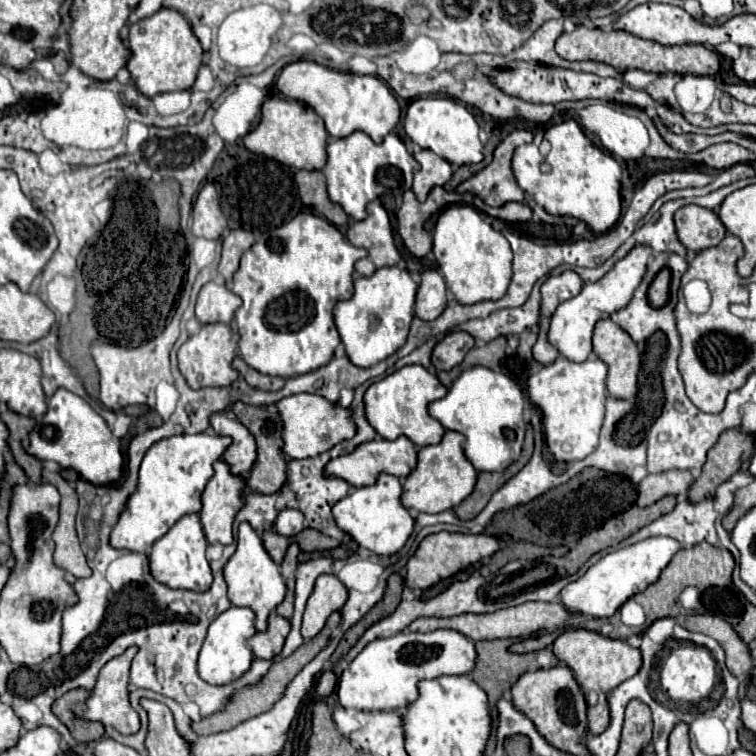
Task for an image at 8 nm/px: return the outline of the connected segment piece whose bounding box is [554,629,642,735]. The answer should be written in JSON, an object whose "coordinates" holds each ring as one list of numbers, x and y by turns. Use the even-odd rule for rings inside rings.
{"coordinates":[[568,629,554,641,554,655,564,661,576,675,576,681,580,683,582,691,596,693,598,701,588,705,588,729,590,733,598,735,606,731,610,725,610,711,608,711,608,693,618,687,618,683,624,683,626,679,634,677,642,667,642,653,640,649,630,647,626,641,620,639,608,639,600,633,586,631,586,629]]}

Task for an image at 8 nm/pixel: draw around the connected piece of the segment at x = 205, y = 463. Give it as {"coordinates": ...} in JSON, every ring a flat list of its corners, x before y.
{"coordinates":[[208,433,176,435,154,443,142,459,138,489,130,495,126,511,112,529,112,547,148,553,154,541,158,541,180,517,198,513,198,507,202,507,202,487,206,487,214,473,212,465,222,457,226,447,230,447,230,439]]}

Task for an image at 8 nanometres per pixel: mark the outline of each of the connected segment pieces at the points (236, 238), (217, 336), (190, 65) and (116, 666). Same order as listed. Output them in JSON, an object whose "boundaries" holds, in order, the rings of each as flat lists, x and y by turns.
{"boundaries":[[[234,229,228,233,228,237,222,243,222,259,218,265,218,273,230,281,232,275,236,273,238,265,240,265,240,257,242,253,254,243,254,235,250,231,244,229]],[[212,323,204,325,178,349,178,369,184,375,186,383,196,391,202,387,230,387,238,379,238,371,232,367,234,357,236,357,236,333,232,331,230,325]],[[160,9,158,13,134,23,128,35,128,49,132,51,132,57,126,67,132,75,132,83,146,97,166,91,192,89,198,69,204,63,204,49,192,33,190,23,180,11,174,9]],[[128,647,120,657,114,657,112,661,108,661,102,667,102,673,98,675,98,683,92,691,92,695,88,697,86,709,80,711,76,709,76,715,82,715,90,721,100,721,106,727,114,727,116,731,120,731,122,735,134,735,140,729,140,717,138,713,132,709,130,699,128,699,128,683,130,683,130,663,134,659,134,655,138,653,136,647]]]}

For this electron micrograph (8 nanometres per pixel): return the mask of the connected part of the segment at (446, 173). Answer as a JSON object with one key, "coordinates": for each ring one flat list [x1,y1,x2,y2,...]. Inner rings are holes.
{"coordinates":[[414,147,414,159,420,163,420,169,414,173,412,191,418,201,426,201,432,187,444,185,450,181,452,169,450,169,450,163,446,163,446,159,420,147]]}

